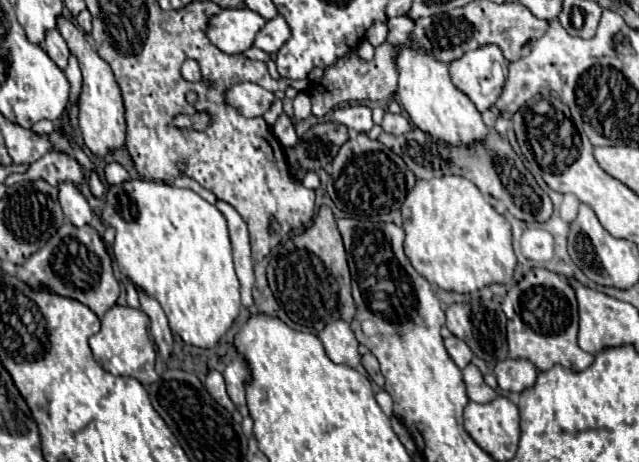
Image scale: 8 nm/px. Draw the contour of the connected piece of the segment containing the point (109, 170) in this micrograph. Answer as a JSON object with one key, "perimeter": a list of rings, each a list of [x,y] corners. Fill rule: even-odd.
{"perimeter":[[[111,162],[105,170],[103,170],[103,178],[105,178],[105,182],[107,184],[115,184],[115,186],[121,186],[125,180],[129,180],[131,176],[129,176],[129,172],[121,166],[121,164],[117,164],[117,162]]]}

